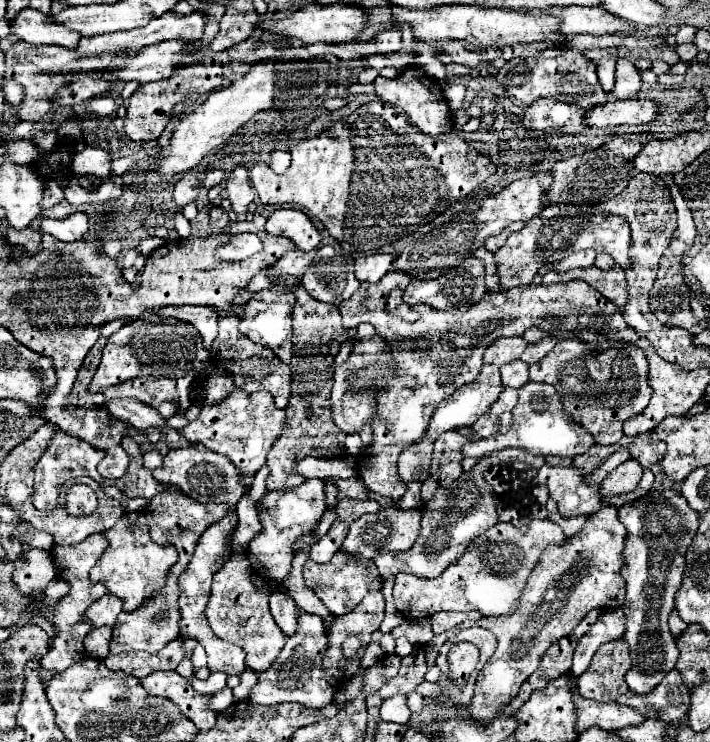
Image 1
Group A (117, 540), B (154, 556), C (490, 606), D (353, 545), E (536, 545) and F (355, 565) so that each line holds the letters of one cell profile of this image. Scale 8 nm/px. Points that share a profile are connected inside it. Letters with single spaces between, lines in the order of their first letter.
A B
C E
D
F

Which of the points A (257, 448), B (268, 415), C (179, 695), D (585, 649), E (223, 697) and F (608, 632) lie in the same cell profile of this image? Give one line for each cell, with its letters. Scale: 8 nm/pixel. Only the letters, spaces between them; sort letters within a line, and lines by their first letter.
A B
C
D F
E

